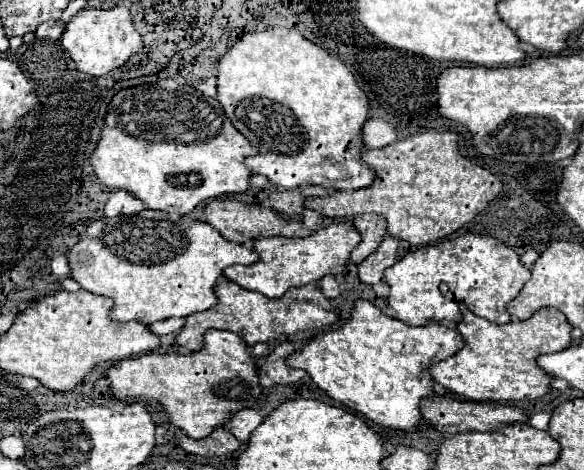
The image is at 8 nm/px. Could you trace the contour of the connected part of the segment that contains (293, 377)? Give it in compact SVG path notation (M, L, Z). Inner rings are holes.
M281 343L273 349L273 353L267 357L265 365L259 369L261 373L267 373L277 385L289 385L305 377L305 371L301 369L291 369L285 365L285 359L295 351L291 343Z

